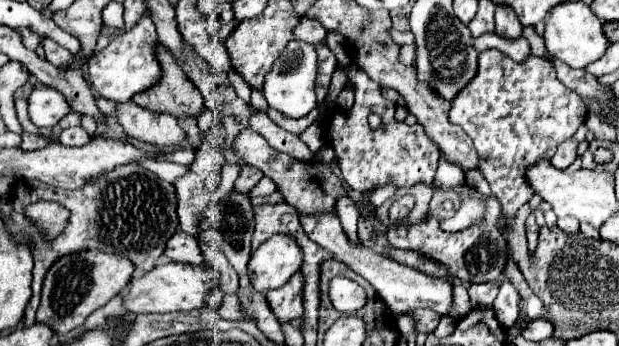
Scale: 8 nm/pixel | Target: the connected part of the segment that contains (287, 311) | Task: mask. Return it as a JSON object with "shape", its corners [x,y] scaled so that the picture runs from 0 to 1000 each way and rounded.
{"shape":[[[478,786],[465,809],[465,821],[430,844],[433,884],[439,890],[439,902],[452,936],[475,931],[488,913],[488,902],[491,902],[491,890],[488,890],[488,827],[491,827],[488,792]]]}

